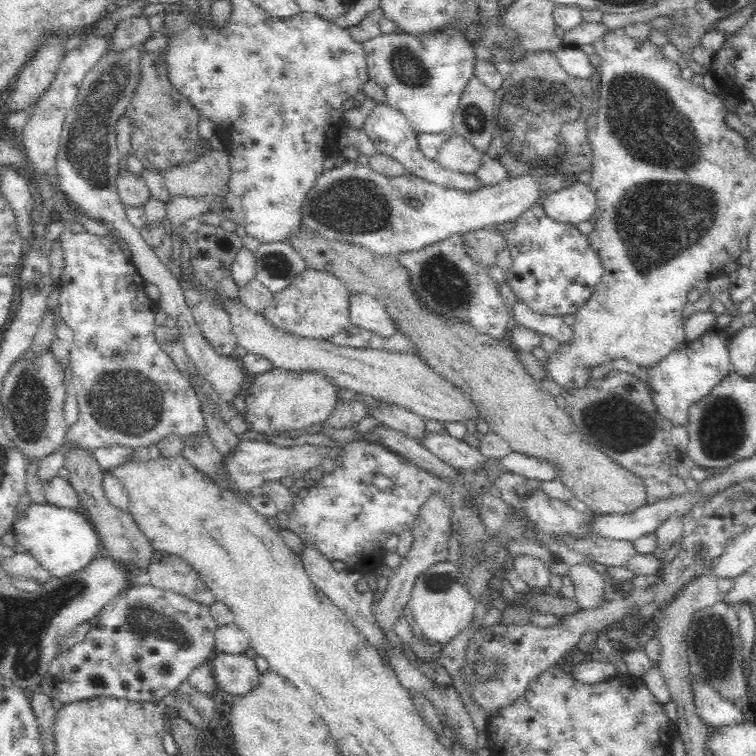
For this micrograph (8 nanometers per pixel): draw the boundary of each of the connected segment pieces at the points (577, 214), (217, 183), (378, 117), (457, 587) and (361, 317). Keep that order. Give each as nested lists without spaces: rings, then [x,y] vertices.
[[[576,182],[542,200],[548,215],[564,222],[591,220],[598,208],[598,193],[586,182]]]
[[[205,150],[198,158],[188,160],[161,173],[164,186],[172,196],[198,196],[212,191],[226,192],[223,182],[230,178],[229,151]]]
[[[375,104],[367,116],[362,129],[373,142],[376,151],[380,151],[381,154],[386,154],[400,162],[406,173],[410,175],[416,175],[422,180],[437,184],[442,188],[452,188],[466,192],[474,192],[486,186],[486,181],[476,172],[463,173],[448,170],[446,167],[439,165],[437,161],[430,161],[421,156],[421,152],[417,147],[415,130],[402,113],[392,108],[389,104]]]
[[[448,561],[434,564],[416,577],[406,606],[415,618],[416,628],[432,643],[448,643],[466,630],[475,608],[462,586],[461,574]]]
[[[351,296],[349,315],[354,328],[364,329],[379,340],[395,340],[398,336],[399,328],[386,309],[370,296]]]

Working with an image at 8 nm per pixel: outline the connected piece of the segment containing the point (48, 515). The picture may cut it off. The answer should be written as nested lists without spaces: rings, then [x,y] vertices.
[[[31,505],[26,517],[13,525],[15,538],[28,552],[51,572],[51,576],[64,578],[82,572],[99,556],[102,548],[99,532],[84,514],[68,512],[46,505]]]

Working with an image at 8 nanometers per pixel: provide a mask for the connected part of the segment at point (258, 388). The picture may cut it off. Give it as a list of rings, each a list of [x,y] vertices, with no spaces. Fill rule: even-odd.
[[[274,367],[269,372],[257,375],[249,386],[246,396],[248,415],[246,421],[252,430],[269,435],[288,431],[299,433],[302,428],[325,423],[340,402],[341,385],[328,374],[315,369],[280,369]]]

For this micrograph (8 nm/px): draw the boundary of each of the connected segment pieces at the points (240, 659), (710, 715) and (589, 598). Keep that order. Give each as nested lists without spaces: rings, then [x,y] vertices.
[[[216,650],[210,663],[219,688],[235,698],[247,695],[260,684],[262,673],[258,670],[254,658],[250,658],[246,653]]]
[[[693,684],[696,693],[696,710],[710,726],[728,728],[744,722],[743,713],[729,700],[724,700],[707,684]]]
[[[584,562],[569,564],[566,572],[575,586],[575,597],[582,608],[587,609],[602,604],[604,594],[603,577]]]

